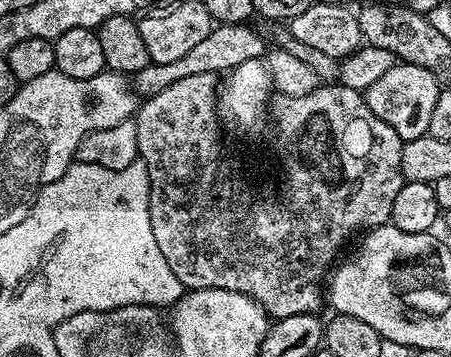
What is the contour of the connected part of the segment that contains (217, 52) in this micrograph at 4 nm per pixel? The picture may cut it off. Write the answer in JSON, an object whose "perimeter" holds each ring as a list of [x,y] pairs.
{"perimeter":[[[240,22],[239,24],[217,24],[211,32],[196,46],[187,51],[187,56],[180,60],[171,60],[171,64],[150,62],[147,68],[132,75],[131,85],[142,99],[155,96],[163,92],[163,88],[171,88],[175,80],[184,80],[187,76],[200,74],[228,75],[230,70],[239,68],[239,64],[247,64],[247,60],[264,59],[267,53],[265,38],[253,27],[253,24]]]}

